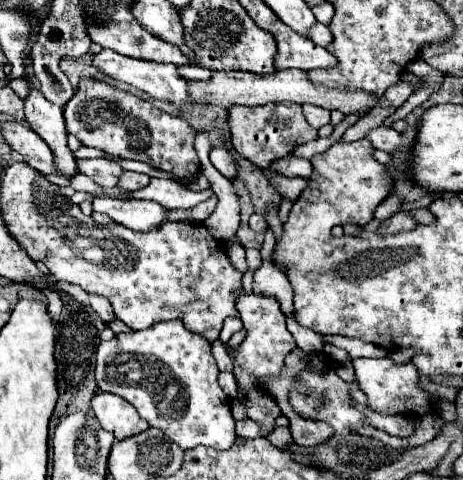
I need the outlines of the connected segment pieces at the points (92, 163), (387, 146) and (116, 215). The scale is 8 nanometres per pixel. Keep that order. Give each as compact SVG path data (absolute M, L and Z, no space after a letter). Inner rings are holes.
M77 159L77 171L95 179L101 187L115 187L123 169L109 159Z
M391 127L371 129L365 137L371 141L371 145L375 149L383 149L383 151L389 151L389 153L401 145L401 135Z
M93 199L93 211L109 215L115 223L133 231L151 231L165 221L167 209L155 201L137 199Z

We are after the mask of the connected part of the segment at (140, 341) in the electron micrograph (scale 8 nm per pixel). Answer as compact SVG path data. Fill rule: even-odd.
M181 319L163 321L155 327L143 331L127 331L115 335L111 341L101 341L97 347L95 379L99 391L115 393L129 401L137 413L155 429L161 429L169 439L173 439L181 449L193 449L197 445L207 445L213 449L227 449L235 441L235 421L231 415L231 405L227 395L217 383L217 363L211 355L211 343L201 335L185 329Z

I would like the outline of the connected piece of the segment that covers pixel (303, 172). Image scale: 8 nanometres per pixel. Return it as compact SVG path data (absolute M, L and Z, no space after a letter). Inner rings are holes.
M287 155L283 159L275 159L269 169L281 173L281 175L287 175L287 177L309 177L313 167L311 167L311 161L309 159L303 159L303 157L295 157L295 155Z

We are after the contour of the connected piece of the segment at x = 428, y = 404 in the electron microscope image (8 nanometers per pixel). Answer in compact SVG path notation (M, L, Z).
M389 357L383 359L357 359L353 361L355 365L355 379L361 387L361 391L367 397L367 405L381 413L381 415L399 415L399 413L409 413L415 417L423 417L427 413L437 413L437 405L441 403L439 397L427 395L423 387L419 387L419 375L417 367L413 361L409 363L395 363Z

